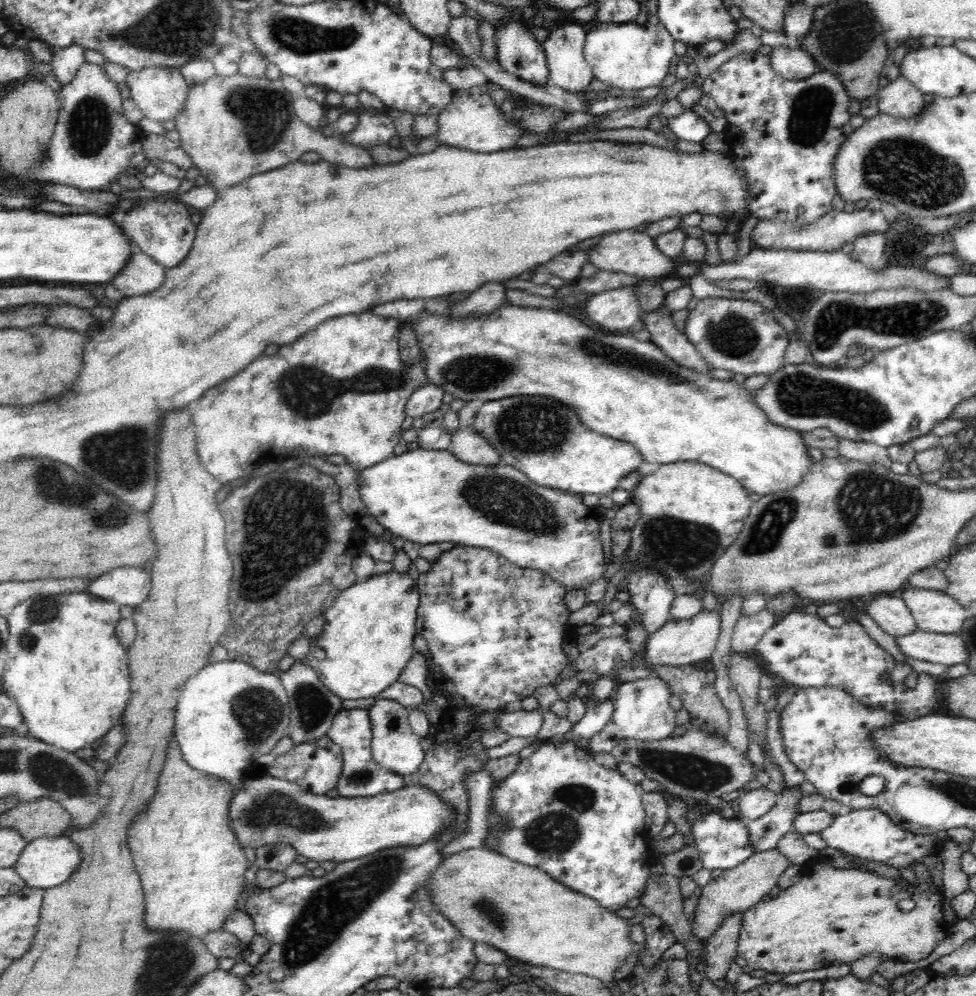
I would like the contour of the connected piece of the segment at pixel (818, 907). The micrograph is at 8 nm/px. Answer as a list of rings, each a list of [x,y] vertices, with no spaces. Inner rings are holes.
[[[816,856],[806,864],[797,883],[781,890],[776,897],[757,902],[743,912],[737,956],[744,958],[751,970],[766,970],[772,974],[851,964],[873,952],[900,962],[918,962],[943,942],[950,928],[944,920],[944,900],[941,900],[938,888],[933,882],[918,881],[918,885],[914,886],[905,881],[888,879],[866,868],[836,869]],[[905,898],[915,902],[914,908],[908,912],[901,911],[896,905]]]

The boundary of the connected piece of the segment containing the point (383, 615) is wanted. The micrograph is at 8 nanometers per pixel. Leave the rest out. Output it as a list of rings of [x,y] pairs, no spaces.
[[[396,569],[390,570],[390,572],[384,572],[384,574],[376,574],[368,580],[360,581],[360,584],[356,583],[350,588],[346,588],[343,592],[338,594],[338,597],[334,599],[334,604],[326,614],[325,624],[322,629],[317,634],[310,646],[310,652],[302,658],[302,662],[309,664],[313,669],[317,677],[322,681],[322,684],[331,690],[338,698],[342,700],[360,700],[360,698],[372,698],[377,694],[382,692],[382,689],[388,688],[394,681],[399,680],[400,673],[404,670],[407,662],[412,659],[415,654],[415,649],[413,648],[414,638],[417,634],[417,611],[421,604],[420,590],[417,584],[414,582],[414,578],[410,576],[409,573],[400,573]]]

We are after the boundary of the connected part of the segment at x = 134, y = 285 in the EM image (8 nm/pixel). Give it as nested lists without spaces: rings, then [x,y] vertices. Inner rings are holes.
[[[135,249],[126,266],[110,282],[125,297],[144,296],[158,290],[164,284],[167,269],[152,257]]]

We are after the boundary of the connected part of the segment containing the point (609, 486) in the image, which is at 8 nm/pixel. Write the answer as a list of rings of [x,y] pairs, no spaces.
[[[512,396],[500,400],[485,401],[472,420],[472,427],[486,438],[500,453],[501,460],[507,465],[522,470],[532,482],[540,486],[568,493],[604,494],[618,488],[620,478],[638,470],[644,462],[642,454],[632,443],[614,438],[604,438],[601,434],[586,428],[576,412],[558,400],[548,396]]]

